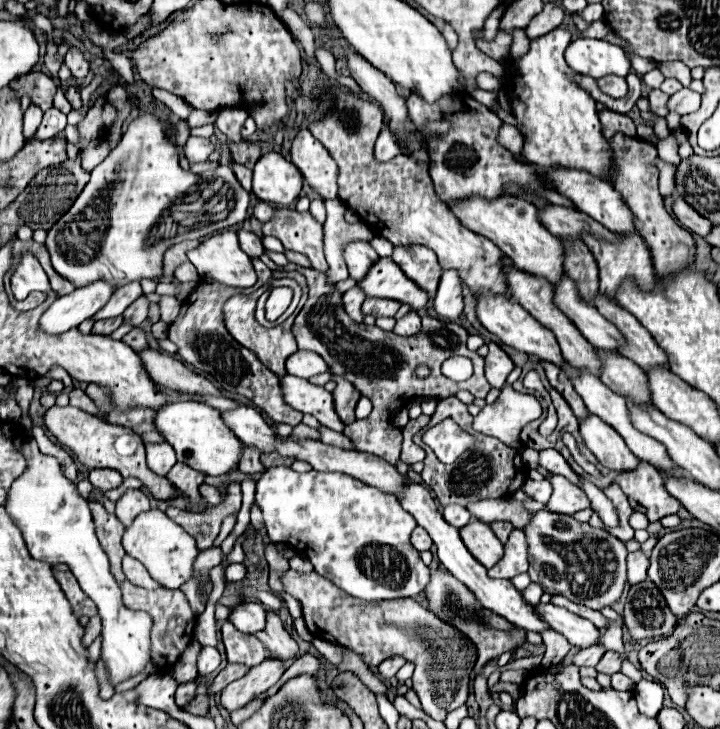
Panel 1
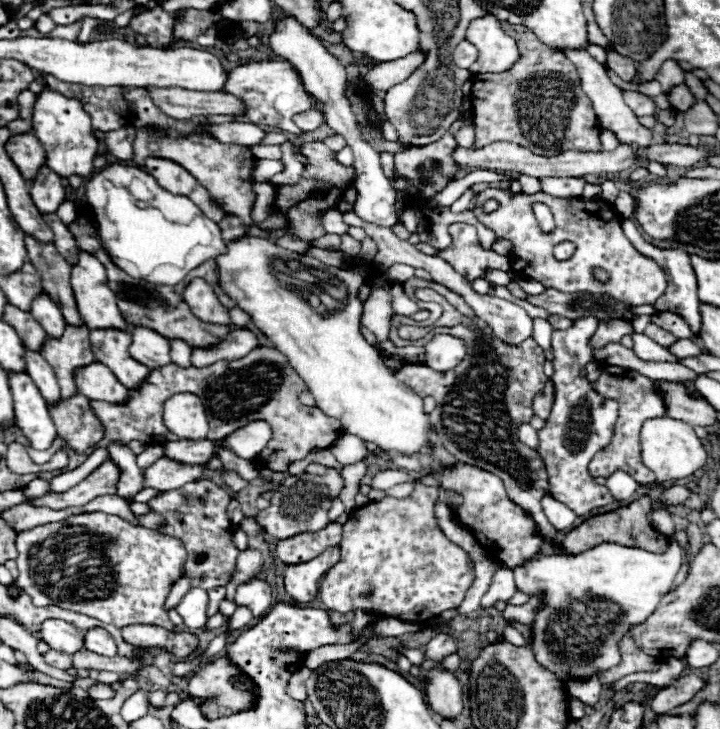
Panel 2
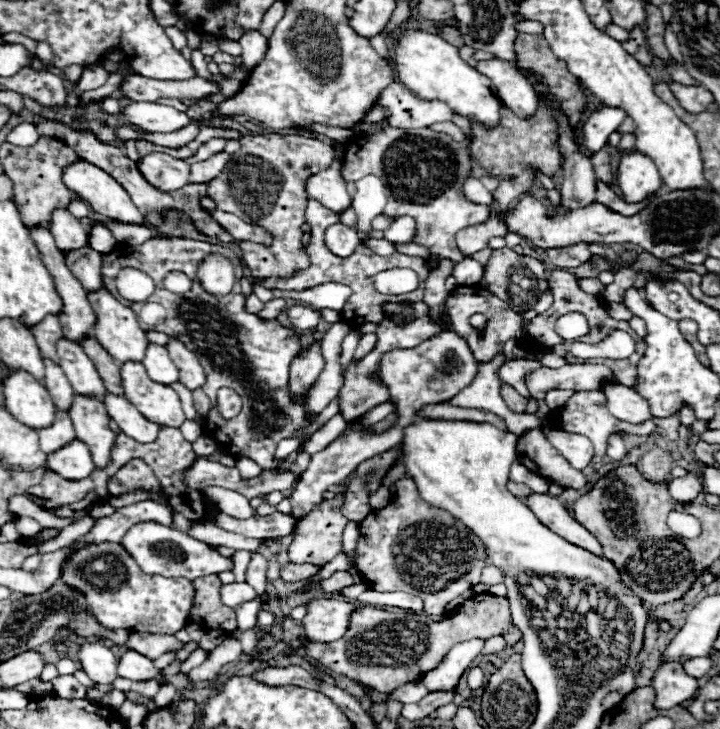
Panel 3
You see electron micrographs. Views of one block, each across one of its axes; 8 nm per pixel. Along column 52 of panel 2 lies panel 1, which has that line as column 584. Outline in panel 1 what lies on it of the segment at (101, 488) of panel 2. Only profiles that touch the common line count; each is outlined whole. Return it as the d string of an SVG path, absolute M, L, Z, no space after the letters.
M554 474L550 478L552 482L552 498L548 502L548 510L550 512L558 512L558 514L568 514L572 516L574 512L580 512L584 508L590 508L590 500L588 496L570 480L566 480L560 474Z

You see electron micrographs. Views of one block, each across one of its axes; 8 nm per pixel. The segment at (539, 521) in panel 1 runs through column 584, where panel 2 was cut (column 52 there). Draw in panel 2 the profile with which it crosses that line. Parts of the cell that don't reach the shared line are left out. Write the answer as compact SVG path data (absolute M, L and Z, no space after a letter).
M92 512L66 518L62 522L50 522L32 530L18 532L18 578L16 586L22 588L36 606L60 606L72 612L86 614L116 628L130 624L154 624L172 630L168 610L164 602L178 578L184 574L188 552L176 536L162 534L158 530L132 526L120 516L106 512Z

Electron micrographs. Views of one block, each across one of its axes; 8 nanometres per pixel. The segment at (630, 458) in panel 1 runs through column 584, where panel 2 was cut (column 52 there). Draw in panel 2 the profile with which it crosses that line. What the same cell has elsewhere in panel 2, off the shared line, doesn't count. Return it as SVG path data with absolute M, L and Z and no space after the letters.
M8 374L14 396L16 424L36 450L48 450L56 438L56 426L48 406L28 374Z

